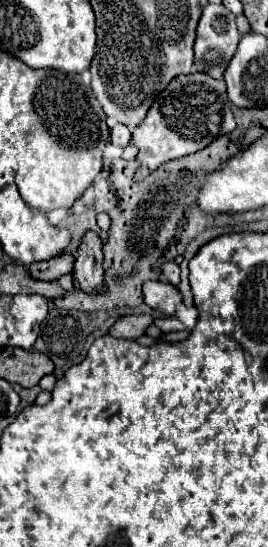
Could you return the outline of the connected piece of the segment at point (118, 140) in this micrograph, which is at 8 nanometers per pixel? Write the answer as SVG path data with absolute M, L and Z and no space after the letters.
M115 125L111 129L111 143L119 145L119 147L127 147L131 141L131 131L127 125Z

